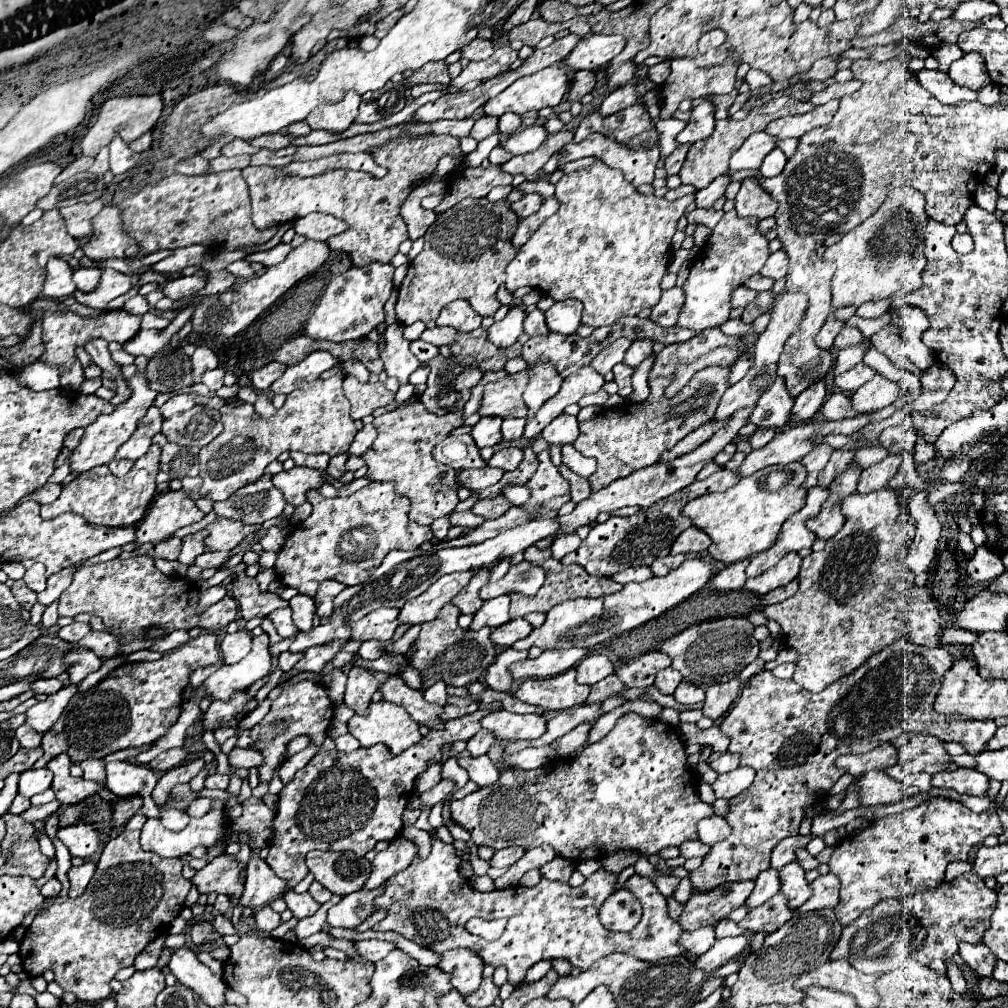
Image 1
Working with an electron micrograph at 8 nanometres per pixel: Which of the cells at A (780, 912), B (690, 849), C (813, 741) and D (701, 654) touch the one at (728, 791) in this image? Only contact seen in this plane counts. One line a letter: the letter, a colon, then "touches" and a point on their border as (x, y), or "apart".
A: apart
B: apart
C: touches (749, 785)
D: apart

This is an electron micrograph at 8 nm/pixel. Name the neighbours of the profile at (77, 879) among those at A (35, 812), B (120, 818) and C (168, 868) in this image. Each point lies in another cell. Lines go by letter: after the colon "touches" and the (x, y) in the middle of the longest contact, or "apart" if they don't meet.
A: apart
B: apart
C: touches (86, 886)

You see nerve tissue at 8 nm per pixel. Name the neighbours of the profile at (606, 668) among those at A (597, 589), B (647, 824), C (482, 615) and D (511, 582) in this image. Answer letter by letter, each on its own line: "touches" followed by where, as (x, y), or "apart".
A: apart
B: apart
C: apart
D: apart

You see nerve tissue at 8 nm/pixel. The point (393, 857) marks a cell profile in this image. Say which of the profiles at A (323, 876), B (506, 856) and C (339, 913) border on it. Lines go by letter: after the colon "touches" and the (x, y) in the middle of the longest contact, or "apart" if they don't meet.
A: touches (369, 875)
B: apart
C: touches (374, 888)

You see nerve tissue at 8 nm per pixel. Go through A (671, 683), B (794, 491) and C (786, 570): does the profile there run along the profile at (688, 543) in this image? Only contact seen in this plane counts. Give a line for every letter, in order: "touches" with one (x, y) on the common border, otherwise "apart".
A: apart
B: touches (704, 533)
C: apart

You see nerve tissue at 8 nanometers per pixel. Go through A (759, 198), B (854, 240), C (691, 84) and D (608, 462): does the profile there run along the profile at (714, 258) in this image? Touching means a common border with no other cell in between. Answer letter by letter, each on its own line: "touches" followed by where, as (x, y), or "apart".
A: touches (746, 216)
B: apart
C: apart
D: touches (708, 328)

